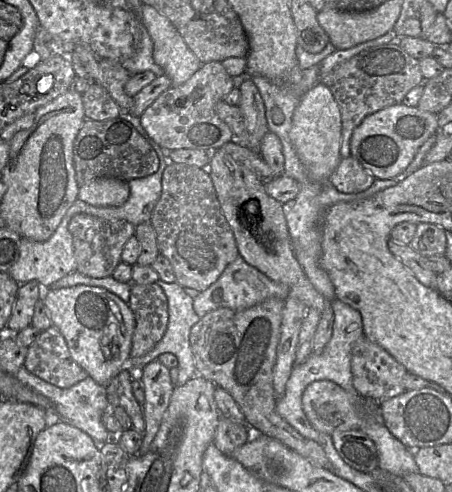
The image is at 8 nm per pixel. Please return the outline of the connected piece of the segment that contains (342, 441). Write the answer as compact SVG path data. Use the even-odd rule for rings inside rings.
M335 431L331 439L341 459L353 469L370 474L379 467L377 448L363 431Z

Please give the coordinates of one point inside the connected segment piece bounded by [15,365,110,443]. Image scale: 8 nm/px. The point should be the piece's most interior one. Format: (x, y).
(82, 405)

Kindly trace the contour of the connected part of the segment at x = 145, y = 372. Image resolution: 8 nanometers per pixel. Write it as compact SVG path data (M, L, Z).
M158 359L151 361L142 369L140 379L145 390L145 401L142 405L145 430L143 443L137 453L143 454L147 452L159 430L175 385L172 383L169 368Z

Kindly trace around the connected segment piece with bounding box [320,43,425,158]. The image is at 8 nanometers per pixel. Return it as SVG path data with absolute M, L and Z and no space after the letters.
M397 43L364 50L326 75L320 82L332 92L341 114L341 157L351 157L350 142L353 131L365 117L401 104L404 96L424 81L419 61L407 54Z

